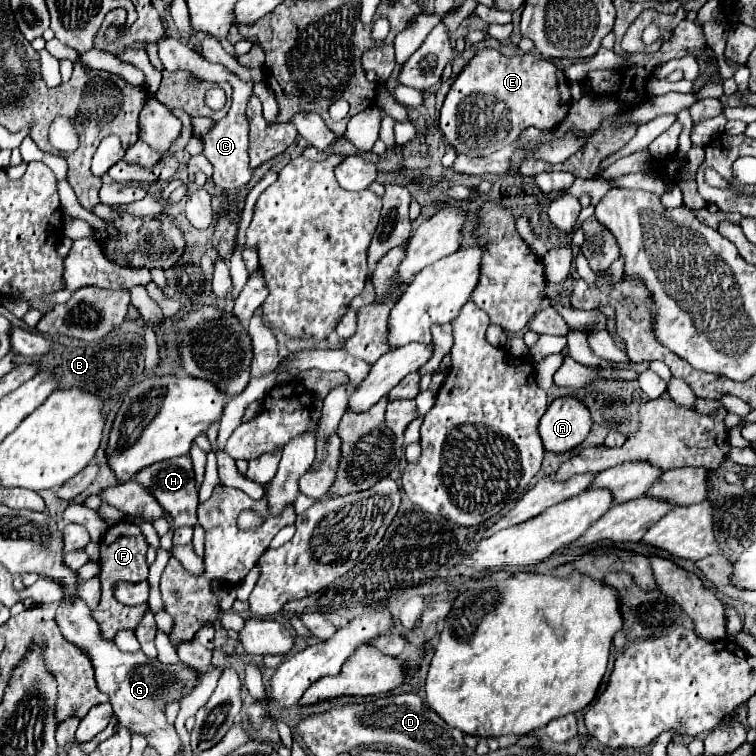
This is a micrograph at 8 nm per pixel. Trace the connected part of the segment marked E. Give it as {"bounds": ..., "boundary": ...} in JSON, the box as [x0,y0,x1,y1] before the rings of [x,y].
{"bounds":[440,51,572,157],"boundary":[[[478,51],[474,59],[464,67],[464,71],[454,79],[452,89],[444,101],[442,113],[440,113],[440,131],[444,133],[444,139],[456,147],[462,149],[468,157],[484,157],[494,153],[494,149],[502,149],[502,145],[510,145],[518,139],[518,135],[528,127],[538,127],[542,131],[554,129],[560,125],[562,117],[566,117],[570,109],[572,97],[566,83],[564,73],[552,65],[550,61],[542,59],[536,53],[516,55],[516,57],[504,57],[498,51]]]}

